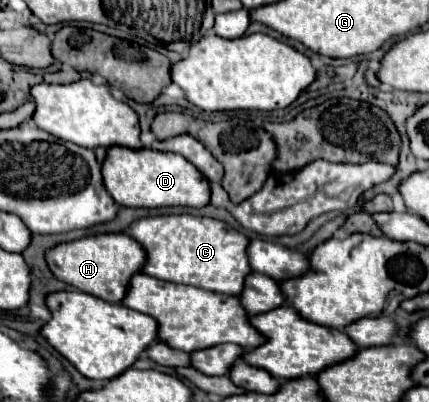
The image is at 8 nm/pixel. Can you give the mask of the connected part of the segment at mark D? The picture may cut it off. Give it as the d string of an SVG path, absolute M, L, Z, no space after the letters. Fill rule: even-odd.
M110 146L106 150L106 158L102 164L102 176L104 176L104 186L108 194L122 206L136 206L136 208L160 208L160 206L192 206L192 208L202 208L210 202L210 186L202 178L196 166L192 166L188 160L174 152L158 152L152 148L124 148L124 146Z

